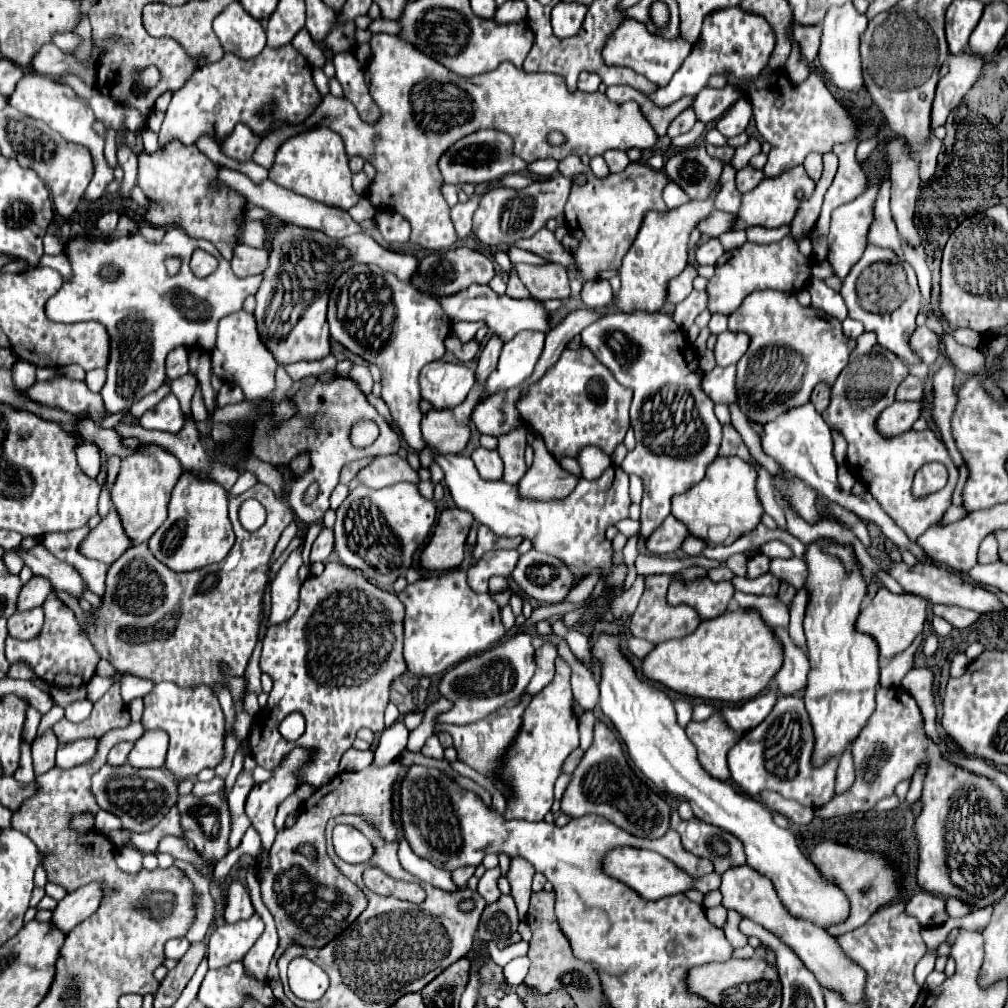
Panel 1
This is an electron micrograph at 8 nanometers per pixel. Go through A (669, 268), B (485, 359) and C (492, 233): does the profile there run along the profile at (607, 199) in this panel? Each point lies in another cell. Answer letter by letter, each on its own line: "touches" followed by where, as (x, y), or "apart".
A: touches (637, 233)
B: apart
C: touches (569, 191)

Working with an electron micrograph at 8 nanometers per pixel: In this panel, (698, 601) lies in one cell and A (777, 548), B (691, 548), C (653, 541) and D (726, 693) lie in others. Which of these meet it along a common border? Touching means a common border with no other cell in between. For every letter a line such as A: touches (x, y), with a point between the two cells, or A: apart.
A: apart
B: apart
C: apart
D: touches (713, 617)

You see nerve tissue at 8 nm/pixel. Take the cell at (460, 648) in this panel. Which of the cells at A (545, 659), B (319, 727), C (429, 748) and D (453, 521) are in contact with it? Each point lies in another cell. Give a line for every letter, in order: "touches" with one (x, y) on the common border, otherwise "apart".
A: apart
B: touches (402, 631)
C: apart
D: touches (448, 569)

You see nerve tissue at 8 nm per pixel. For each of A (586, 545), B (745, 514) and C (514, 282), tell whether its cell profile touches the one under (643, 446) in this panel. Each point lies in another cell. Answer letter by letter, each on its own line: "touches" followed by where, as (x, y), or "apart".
A: touches (624, 470)
B: touches (693, 485)
C: apart

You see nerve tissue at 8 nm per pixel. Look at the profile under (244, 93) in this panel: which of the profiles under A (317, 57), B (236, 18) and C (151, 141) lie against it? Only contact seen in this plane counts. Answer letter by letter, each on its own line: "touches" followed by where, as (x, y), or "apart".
A: touches (307, 60)
B: touches (241, 57)
C: touches (158, 139)

